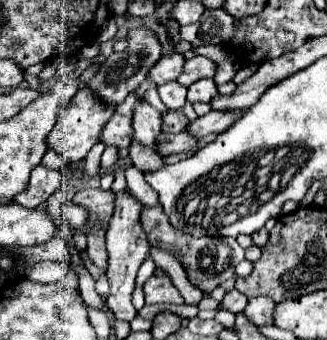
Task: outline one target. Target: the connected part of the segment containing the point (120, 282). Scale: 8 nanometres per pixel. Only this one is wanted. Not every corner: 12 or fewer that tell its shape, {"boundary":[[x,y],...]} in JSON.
{"boundary":[[115,192],[107,230],[109,294],[117,320],[131,322],[137,270],[149,254],[141,202]]}

